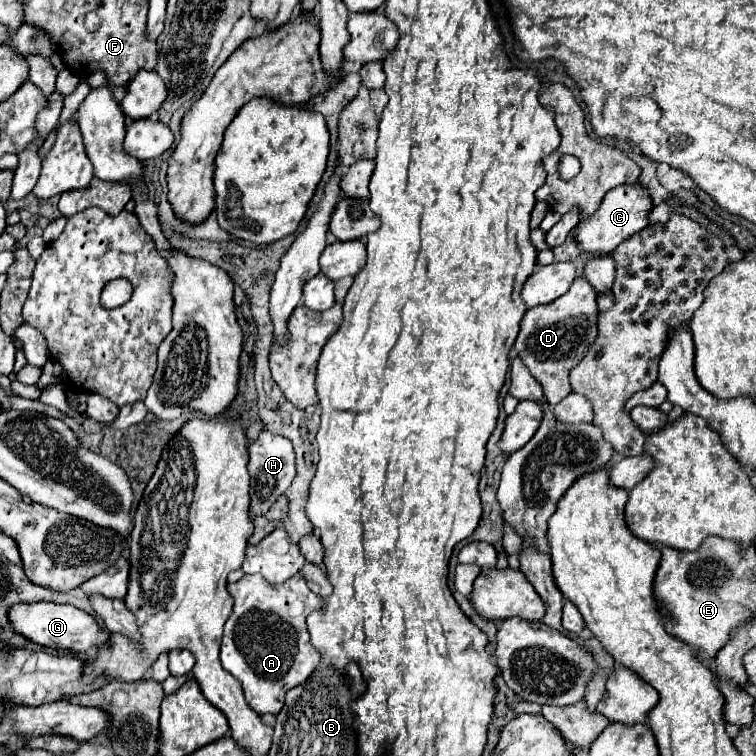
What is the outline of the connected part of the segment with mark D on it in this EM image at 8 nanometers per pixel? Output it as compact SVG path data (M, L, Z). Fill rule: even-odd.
M577 278L565 296L551 304L533 306L521 320L521 330L515 340L519 358L529 368L531 376L541 384L547 404L553 408L561 398L571 394L569 372L585 356L587 348L597 338L597 294L585 278Z

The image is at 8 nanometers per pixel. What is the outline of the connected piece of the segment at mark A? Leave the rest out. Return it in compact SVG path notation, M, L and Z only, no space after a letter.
M253 574L243 576L227 588L229 594L233 594L235 604L229 620L225 622L221 664L243 684L245 700L257 714L277 714L285 704L287 690L307 682L321 660L309 642L305 624L305 618L321 608L321 600L309 590L299 574L279 586L273 586L263 576Z

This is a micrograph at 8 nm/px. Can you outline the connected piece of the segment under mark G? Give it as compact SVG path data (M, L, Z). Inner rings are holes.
M53 602L17 604L11 608L11 624L25 638L45 648L61 648L75 654L85 654L91 648L105 648L109 644L109 632L95 622L95 618L75 606L61 606Z

